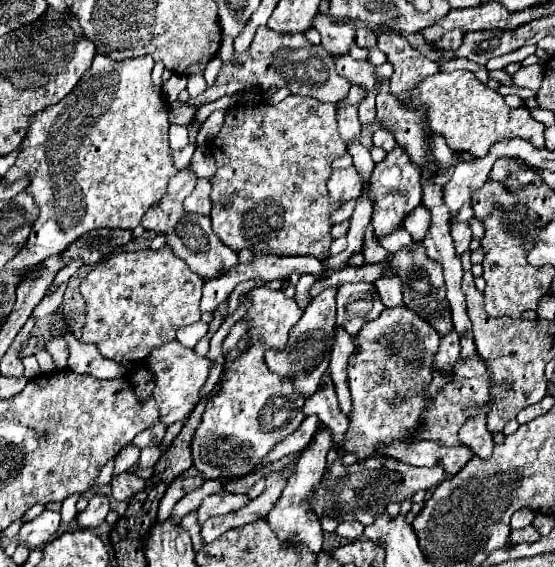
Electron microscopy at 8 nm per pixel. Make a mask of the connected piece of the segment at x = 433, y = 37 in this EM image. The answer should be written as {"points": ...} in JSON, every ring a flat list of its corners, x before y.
{"points":[[435,24,435,26,431,26,431,28,425,28,425,30,421,30,419,34,423,36,423,40,427,42,427,44,435,44,437,40,440,40,441,36,447,32,447,28,443,28,441,24]]}

